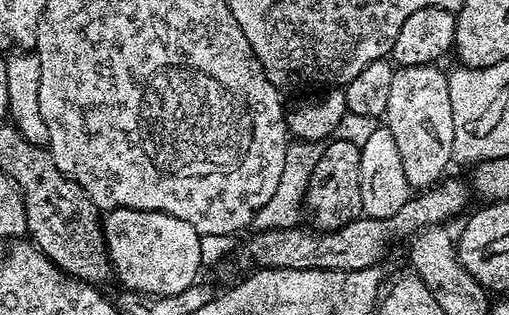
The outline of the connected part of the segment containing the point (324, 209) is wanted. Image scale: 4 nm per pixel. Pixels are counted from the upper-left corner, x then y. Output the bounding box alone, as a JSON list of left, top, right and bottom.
[304,138,362,232]

